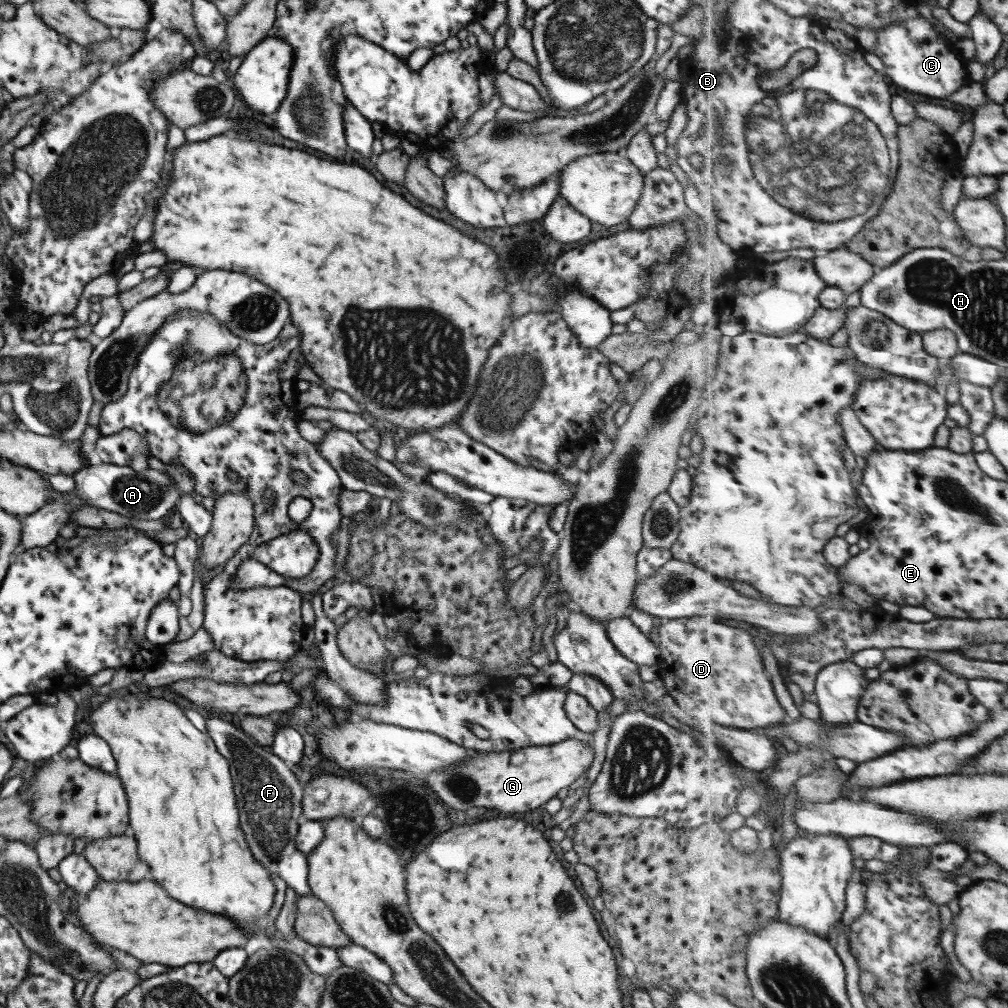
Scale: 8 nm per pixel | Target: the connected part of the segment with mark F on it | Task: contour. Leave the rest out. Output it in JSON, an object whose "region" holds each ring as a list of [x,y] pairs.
{"region":[[[208,711],[204,718],[206,733],[211,737],[217,752],[227,759],[233,781],[233,794],[239,816],[240,830],[253,857],[270,873],[280,877],[298,896],[309,896],[311,889],[306,882],[307,858],[295,848],[297,819],[301,815],[303,788],[291,773],[290,766],[269,749],[258,745],[240,728],[231,724],[221,714]]]}

